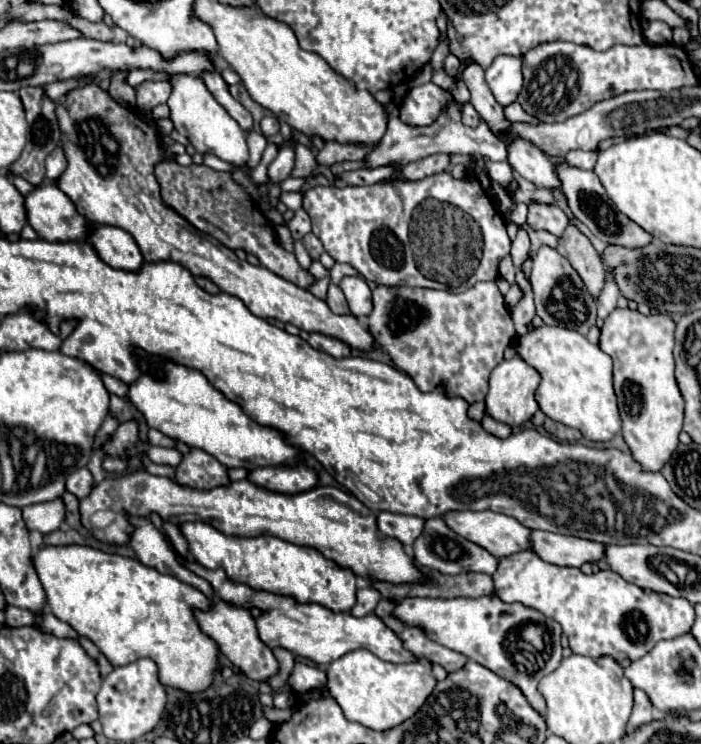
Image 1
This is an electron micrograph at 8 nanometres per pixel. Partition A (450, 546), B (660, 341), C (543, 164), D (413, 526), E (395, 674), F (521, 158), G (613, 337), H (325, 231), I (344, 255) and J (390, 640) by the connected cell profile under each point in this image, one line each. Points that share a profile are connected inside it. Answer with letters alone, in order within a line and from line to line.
A
B G
C F
D
E
H I
J

